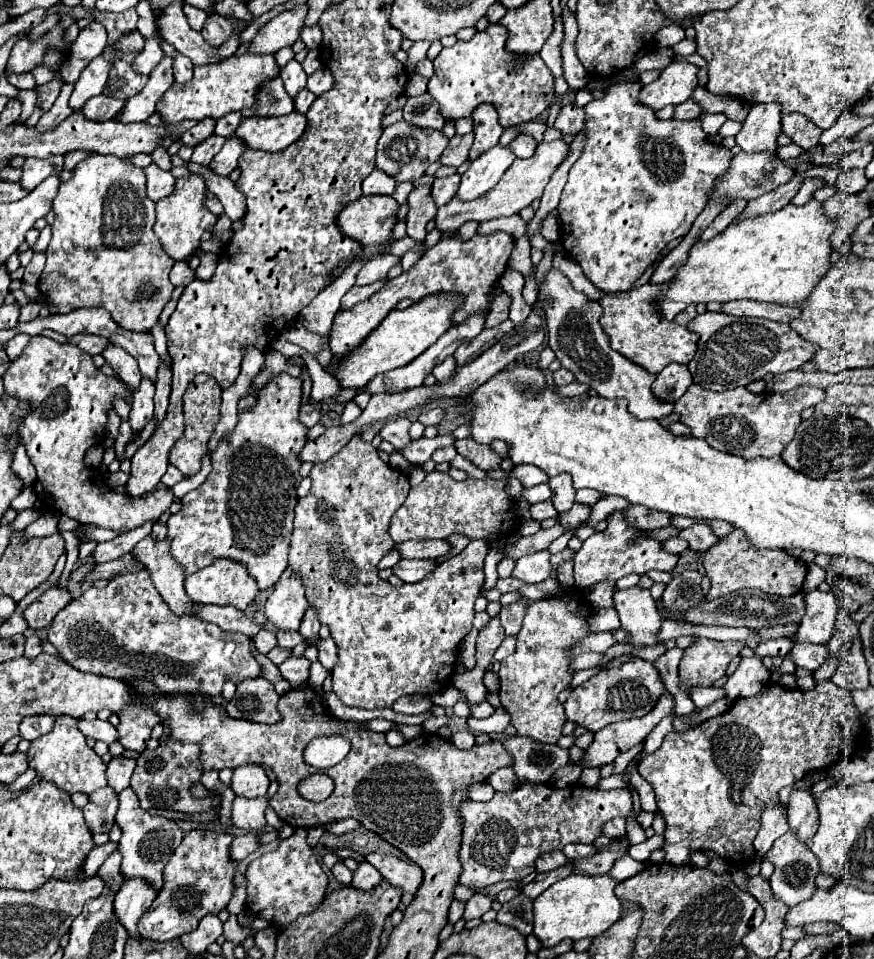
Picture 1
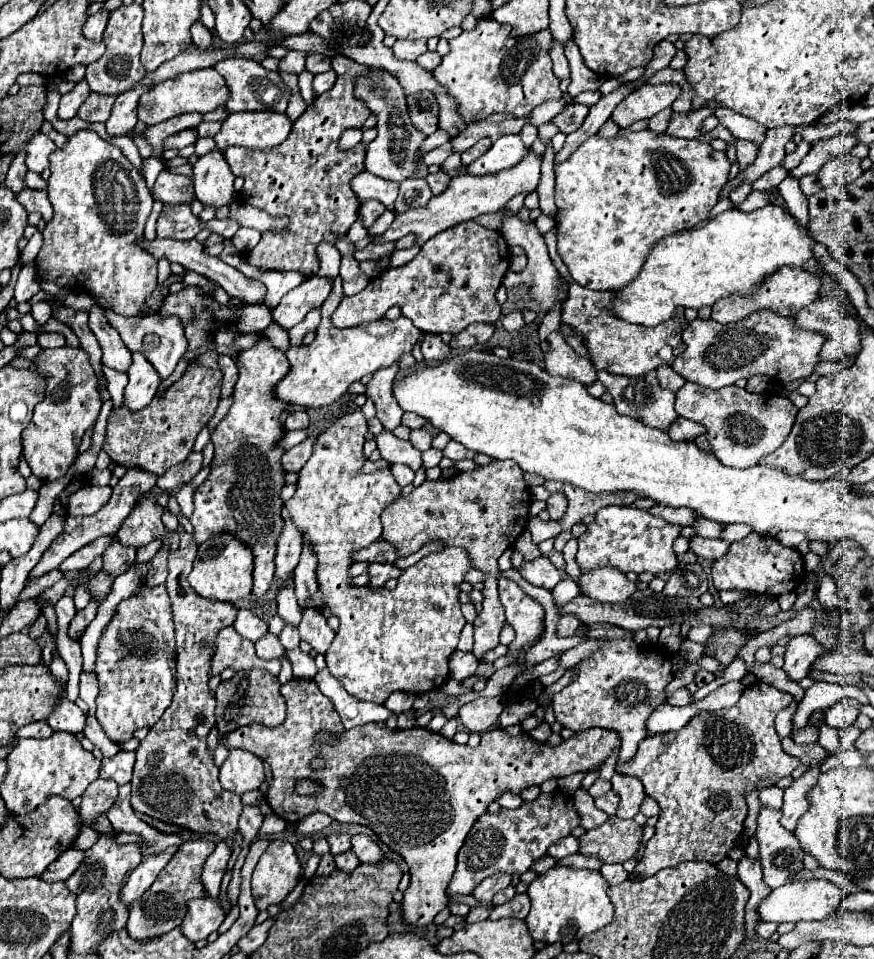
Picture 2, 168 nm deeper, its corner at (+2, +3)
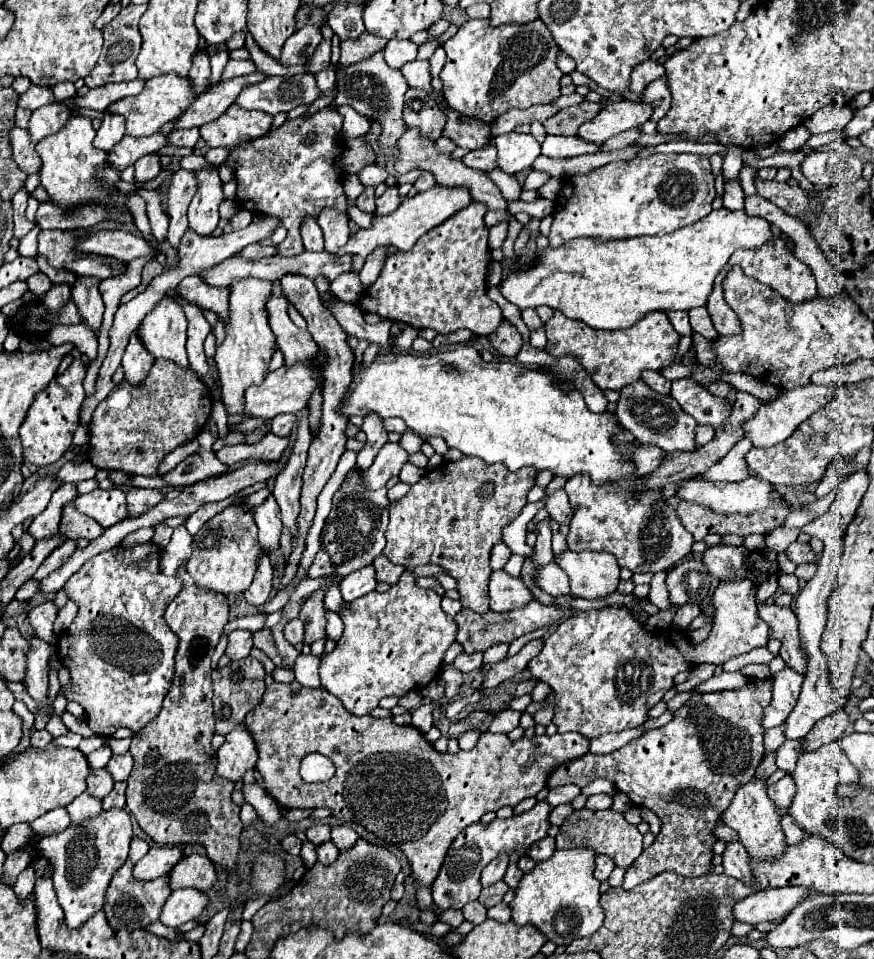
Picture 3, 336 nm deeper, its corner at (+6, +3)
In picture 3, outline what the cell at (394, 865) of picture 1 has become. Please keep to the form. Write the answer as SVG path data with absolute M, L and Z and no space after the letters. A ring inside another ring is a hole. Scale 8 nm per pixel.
M334 826L332 828L332 842L338 846L338 850L350 850L358 840L358 834L348 826Z

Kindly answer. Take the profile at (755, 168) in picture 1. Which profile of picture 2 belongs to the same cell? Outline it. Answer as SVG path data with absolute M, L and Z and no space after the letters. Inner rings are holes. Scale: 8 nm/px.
M778 166L778 170L768 170L766 174L762 174L762 178L758 178L758 182L752 184L754 190L768 190L778 186L784 178L788 176L788 170L784 166Z

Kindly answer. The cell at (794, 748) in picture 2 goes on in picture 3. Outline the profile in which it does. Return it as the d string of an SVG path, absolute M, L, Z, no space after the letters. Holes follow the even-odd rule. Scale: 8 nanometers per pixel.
M846 710L832 712L828 718L822 718L814 724L810 734L806 736L804 750L806 752L816 752L820 746L842 738L844 732L846 732L846 726L848 726L848 712Z

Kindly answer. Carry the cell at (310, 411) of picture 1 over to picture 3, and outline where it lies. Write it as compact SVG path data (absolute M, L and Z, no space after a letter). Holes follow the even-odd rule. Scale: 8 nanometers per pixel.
M280 414L278 418L274 418L270 422L270 432L278 434L278 436L290 436L294 424L296 424L296 416L294 414Z

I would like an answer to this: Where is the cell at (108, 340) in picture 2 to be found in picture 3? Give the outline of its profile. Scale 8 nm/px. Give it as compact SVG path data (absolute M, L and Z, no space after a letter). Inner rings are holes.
M80 276L74 282L72 298L78 306L78 312L88 328L92 328L96 334L100 334L102 328L102 314L104 314L104 302L98 292L100 278L94 276Z

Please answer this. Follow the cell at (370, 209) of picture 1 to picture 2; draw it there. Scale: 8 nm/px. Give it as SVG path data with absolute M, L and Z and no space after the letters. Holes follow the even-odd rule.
M376 200L364 202L364 204L360 206L360 216L362 216L362 220L364 220L364 226L370 228L370 226L374 224L374 220L384 214L384 210L386 210L386 208L384 208L380 202L376 202Z

